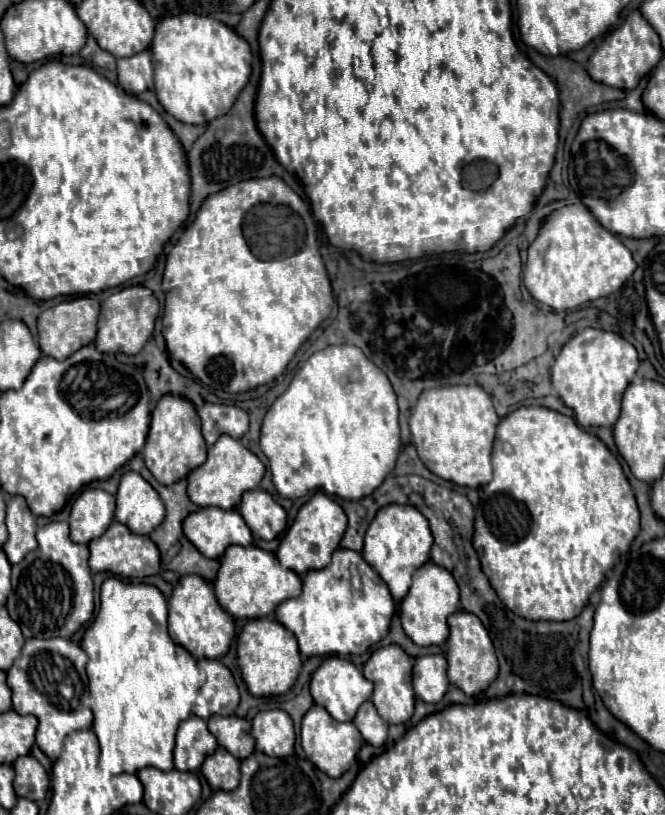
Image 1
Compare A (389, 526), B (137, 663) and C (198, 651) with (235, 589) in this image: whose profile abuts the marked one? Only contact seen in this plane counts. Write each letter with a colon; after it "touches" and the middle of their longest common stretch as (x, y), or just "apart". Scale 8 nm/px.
A: apart
B: apart
C: touches (219, 603)

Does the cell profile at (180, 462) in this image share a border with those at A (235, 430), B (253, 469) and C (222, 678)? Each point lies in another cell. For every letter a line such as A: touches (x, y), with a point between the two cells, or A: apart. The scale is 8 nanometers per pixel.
A: touches (201, 428)
B: touches (200, 464)
C: apart

